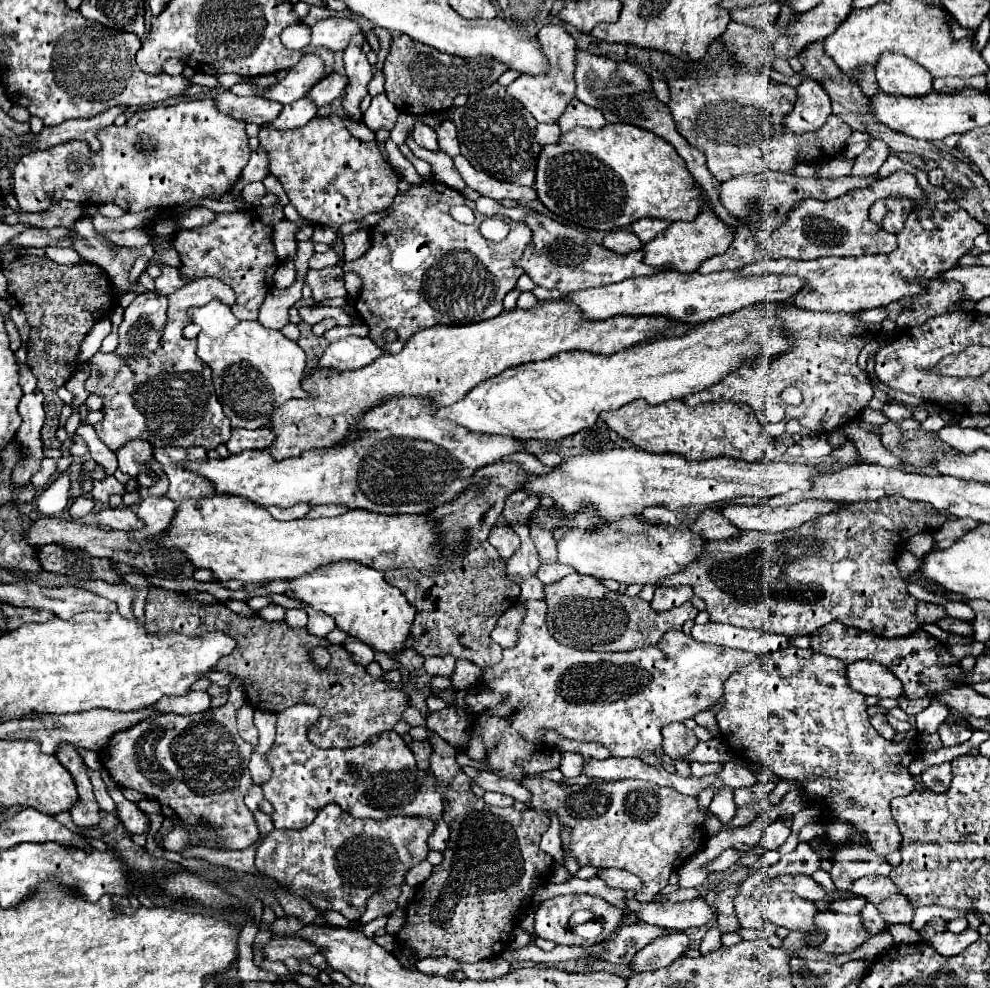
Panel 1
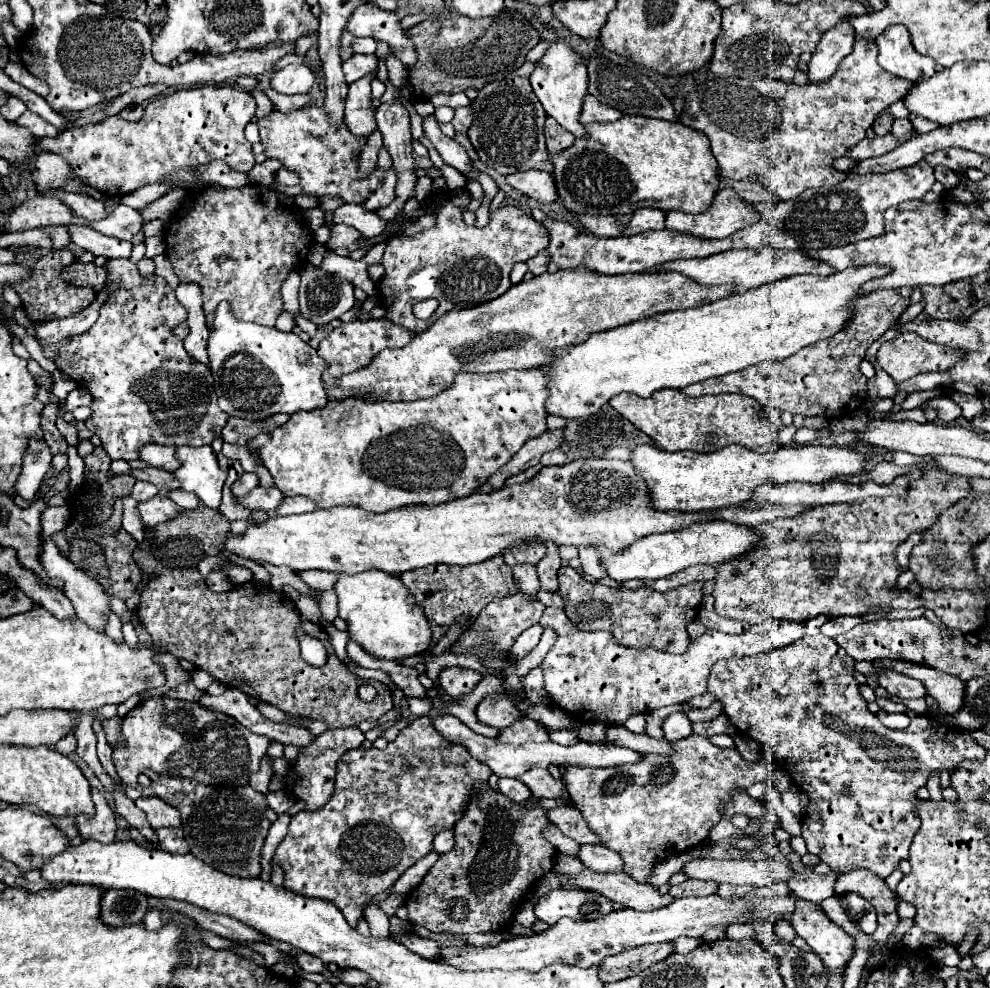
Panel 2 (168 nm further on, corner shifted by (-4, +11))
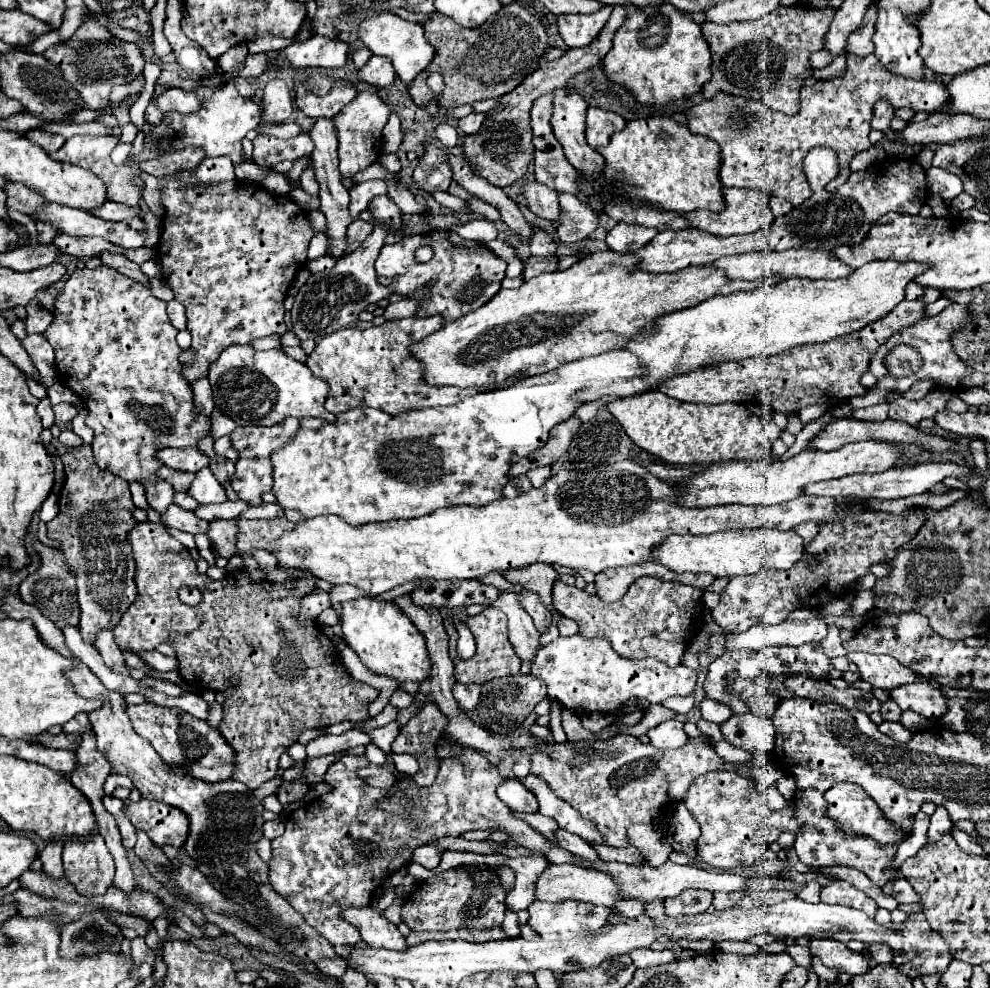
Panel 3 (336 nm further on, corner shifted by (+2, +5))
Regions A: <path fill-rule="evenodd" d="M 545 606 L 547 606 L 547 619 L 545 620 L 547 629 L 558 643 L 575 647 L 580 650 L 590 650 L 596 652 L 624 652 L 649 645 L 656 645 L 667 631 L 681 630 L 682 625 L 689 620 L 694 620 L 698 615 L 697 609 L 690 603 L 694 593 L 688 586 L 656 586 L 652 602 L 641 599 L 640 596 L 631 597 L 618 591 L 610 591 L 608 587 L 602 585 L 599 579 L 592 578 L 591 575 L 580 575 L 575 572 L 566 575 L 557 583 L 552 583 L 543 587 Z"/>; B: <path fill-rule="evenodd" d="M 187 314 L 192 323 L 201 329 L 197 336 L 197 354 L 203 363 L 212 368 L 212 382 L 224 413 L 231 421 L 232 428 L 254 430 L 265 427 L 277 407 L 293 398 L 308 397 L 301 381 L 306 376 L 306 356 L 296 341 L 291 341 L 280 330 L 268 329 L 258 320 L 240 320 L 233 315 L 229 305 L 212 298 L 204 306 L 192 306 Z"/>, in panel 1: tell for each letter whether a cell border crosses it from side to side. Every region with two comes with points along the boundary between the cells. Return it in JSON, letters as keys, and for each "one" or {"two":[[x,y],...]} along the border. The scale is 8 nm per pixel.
{"A":{"two":[[689,601],[687,600],[664,611],[654,612],[650,606],[651,602]]},"B":"one"}

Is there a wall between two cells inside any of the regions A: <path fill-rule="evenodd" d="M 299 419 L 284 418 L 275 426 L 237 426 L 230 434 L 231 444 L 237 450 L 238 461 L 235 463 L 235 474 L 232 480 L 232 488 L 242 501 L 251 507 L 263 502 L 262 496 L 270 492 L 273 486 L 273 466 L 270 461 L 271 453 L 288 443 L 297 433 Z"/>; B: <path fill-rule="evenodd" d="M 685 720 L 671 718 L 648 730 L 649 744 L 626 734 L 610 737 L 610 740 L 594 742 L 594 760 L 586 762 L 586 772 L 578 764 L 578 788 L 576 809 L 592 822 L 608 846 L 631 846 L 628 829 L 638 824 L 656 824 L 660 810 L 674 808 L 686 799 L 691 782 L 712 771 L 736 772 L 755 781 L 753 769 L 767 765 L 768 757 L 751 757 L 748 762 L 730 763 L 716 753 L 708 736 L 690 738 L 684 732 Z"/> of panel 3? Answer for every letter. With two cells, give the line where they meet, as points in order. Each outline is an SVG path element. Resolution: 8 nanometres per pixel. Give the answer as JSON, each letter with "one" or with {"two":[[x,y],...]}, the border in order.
{"A":"one","B":{"two":[[689,739],[674,748],[661,748],[648,744]]}}

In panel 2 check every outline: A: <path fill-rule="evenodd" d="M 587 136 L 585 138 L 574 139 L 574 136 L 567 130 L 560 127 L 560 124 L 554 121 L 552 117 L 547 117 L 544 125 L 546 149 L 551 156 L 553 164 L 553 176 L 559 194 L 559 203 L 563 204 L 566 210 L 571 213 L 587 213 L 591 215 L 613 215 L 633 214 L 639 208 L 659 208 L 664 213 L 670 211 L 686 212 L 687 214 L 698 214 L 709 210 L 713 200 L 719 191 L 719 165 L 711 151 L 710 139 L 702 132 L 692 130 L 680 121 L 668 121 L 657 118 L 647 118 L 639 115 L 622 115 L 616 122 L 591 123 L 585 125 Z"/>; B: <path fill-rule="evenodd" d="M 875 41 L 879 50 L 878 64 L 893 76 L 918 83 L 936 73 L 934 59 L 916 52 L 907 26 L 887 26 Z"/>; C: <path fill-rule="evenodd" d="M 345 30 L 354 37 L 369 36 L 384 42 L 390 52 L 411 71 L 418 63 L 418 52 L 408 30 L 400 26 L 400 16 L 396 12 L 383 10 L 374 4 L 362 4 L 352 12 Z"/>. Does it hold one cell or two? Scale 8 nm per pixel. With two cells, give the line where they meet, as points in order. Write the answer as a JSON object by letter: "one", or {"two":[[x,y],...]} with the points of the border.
{"A":{"two":[[575,139],[572,145],[551,156]]},"B":"one","C":"one"}

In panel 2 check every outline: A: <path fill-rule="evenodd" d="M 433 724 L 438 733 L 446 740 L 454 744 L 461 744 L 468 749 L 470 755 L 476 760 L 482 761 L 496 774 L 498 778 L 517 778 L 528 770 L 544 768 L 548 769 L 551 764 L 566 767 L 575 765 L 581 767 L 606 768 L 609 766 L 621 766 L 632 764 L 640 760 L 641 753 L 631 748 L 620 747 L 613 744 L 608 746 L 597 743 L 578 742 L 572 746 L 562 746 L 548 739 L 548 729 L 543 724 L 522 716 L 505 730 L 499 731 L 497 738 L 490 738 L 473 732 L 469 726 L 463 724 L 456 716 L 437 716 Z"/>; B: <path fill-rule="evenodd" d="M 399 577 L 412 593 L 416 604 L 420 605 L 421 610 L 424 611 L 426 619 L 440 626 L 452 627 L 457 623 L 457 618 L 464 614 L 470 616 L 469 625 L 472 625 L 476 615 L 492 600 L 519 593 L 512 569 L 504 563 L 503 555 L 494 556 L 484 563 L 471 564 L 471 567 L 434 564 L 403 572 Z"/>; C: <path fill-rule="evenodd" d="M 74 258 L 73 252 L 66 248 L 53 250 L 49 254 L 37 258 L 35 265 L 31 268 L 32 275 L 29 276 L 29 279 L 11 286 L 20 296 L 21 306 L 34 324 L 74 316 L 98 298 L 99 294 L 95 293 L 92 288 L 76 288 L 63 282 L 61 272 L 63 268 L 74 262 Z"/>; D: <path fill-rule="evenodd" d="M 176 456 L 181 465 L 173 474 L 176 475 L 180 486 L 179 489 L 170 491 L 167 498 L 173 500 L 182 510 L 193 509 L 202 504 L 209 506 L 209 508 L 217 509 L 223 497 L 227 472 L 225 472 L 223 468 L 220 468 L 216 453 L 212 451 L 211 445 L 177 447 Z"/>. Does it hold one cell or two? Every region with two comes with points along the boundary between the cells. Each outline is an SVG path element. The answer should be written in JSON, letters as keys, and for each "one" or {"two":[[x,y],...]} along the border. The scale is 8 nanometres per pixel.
{"A":{"two":[[496,738],[502,742],[514,745],[520,745],[525,741],[539,742],[547,739]]},"B":"one","C":"one","D":{"two":[[179,489],[191,491],[202,503]]}}

